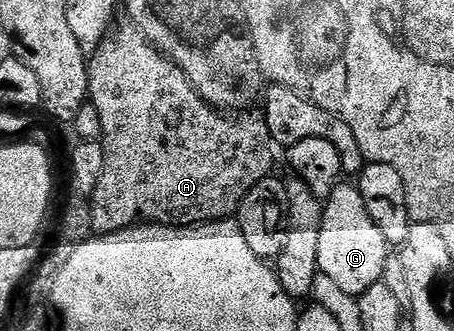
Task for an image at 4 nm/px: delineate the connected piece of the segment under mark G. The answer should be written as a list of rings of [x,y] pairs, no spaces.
[[[337,184],[332,194],[323,202],[324,218],[318,235],[318,263],[320,272],[330,275],[330,279],[335,285],[342,287],[346,295],[358,299],[367,289],[374,287],[374,283],[381,281],[384,264],[390,256],[390,246],[382,231],[378,231],[378,223],[370,219],[370,211],[366,211],[366,203],[362,203],[359,188],[355,184],[344,184]]]

